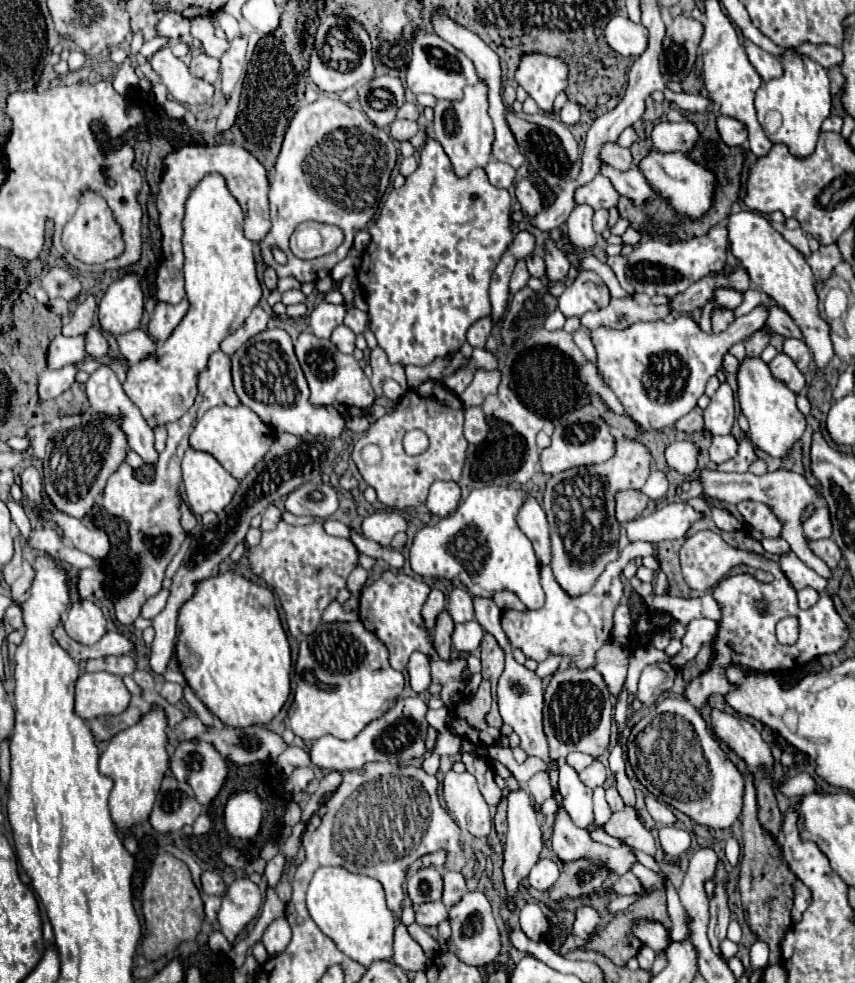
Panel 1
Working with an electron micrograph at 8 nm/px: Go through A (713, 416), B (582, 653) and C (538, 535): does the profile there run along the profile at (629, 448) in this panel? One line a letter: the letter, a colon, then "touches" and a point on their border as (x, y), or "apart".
A: apart
B: touches (586, 592)
C: touches (548, 530)

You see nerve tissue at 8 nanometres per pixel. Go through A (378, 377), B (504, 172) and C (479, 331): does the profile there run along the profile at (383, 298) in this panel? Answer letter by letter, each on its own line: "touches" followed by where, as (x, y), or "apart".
A: touches (387, 356)
B: touches (491, 182)
C: touches (472, 324)

